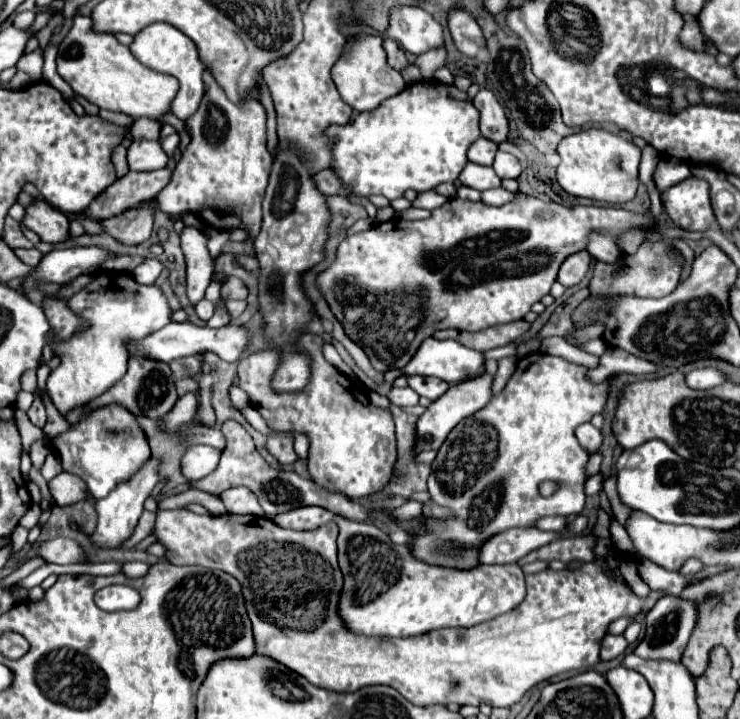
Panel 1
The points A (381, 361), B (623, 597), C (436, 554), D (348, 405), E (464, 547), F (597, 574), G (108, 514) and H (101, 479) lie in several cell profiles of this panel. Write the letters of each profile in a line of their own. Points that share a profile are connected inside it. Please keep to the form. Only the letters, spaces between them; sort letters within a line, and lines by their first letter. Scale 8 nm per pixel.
A
B F
C E
D
G
H

